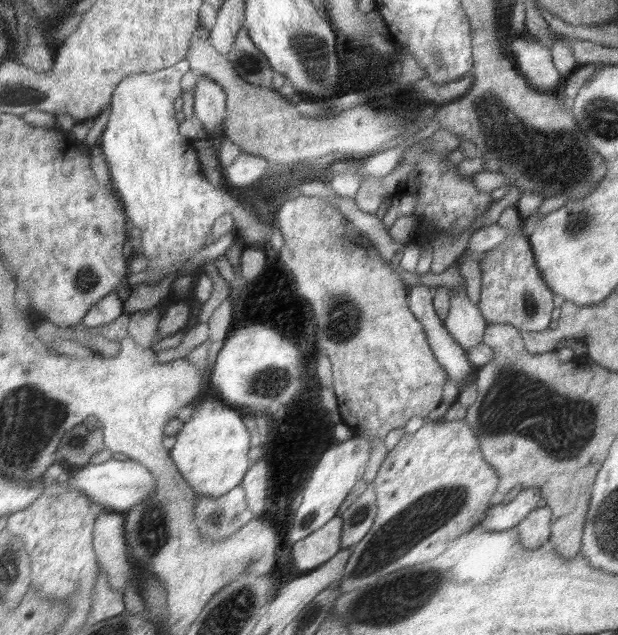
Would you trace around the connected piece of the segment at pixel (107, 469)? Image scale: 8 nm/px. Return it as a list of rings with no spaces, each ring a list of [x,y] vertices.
[[[126,457],[124,460],[113,459],[103,464],[91,462],[86,467],[71,471],[68,478],[73,490],[89,494],[107,510],[125,514],[157,491],[155,474],[143,462]]]

